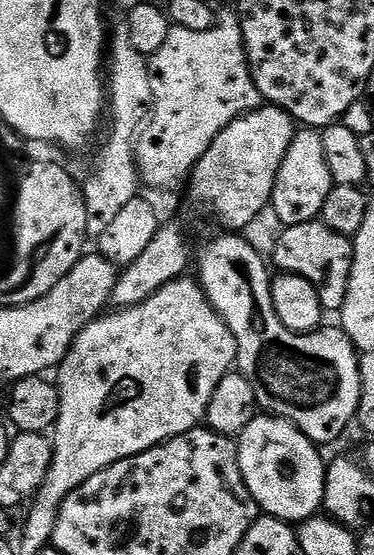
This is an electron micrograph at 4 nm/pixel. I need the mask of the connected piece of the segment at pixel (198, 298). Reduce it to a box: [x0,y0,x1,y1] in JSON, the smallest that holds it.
[24,275,236,537]

